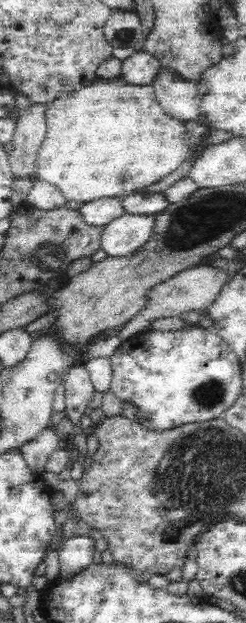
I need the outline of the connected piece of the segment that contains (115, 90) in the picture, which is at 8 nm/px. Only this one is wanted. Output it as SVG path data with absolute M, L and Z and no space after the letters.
M122 77L96 79L92 85L76 93L66 93L62 99L56 99L46 107L46 139L36 151L34 175L38 181L56 187L66 201L90 203L98 199L124 199L134 191L142 191L176 171L186 161L194 143L186 131L186 123L164 113L152 85L130 85Z

